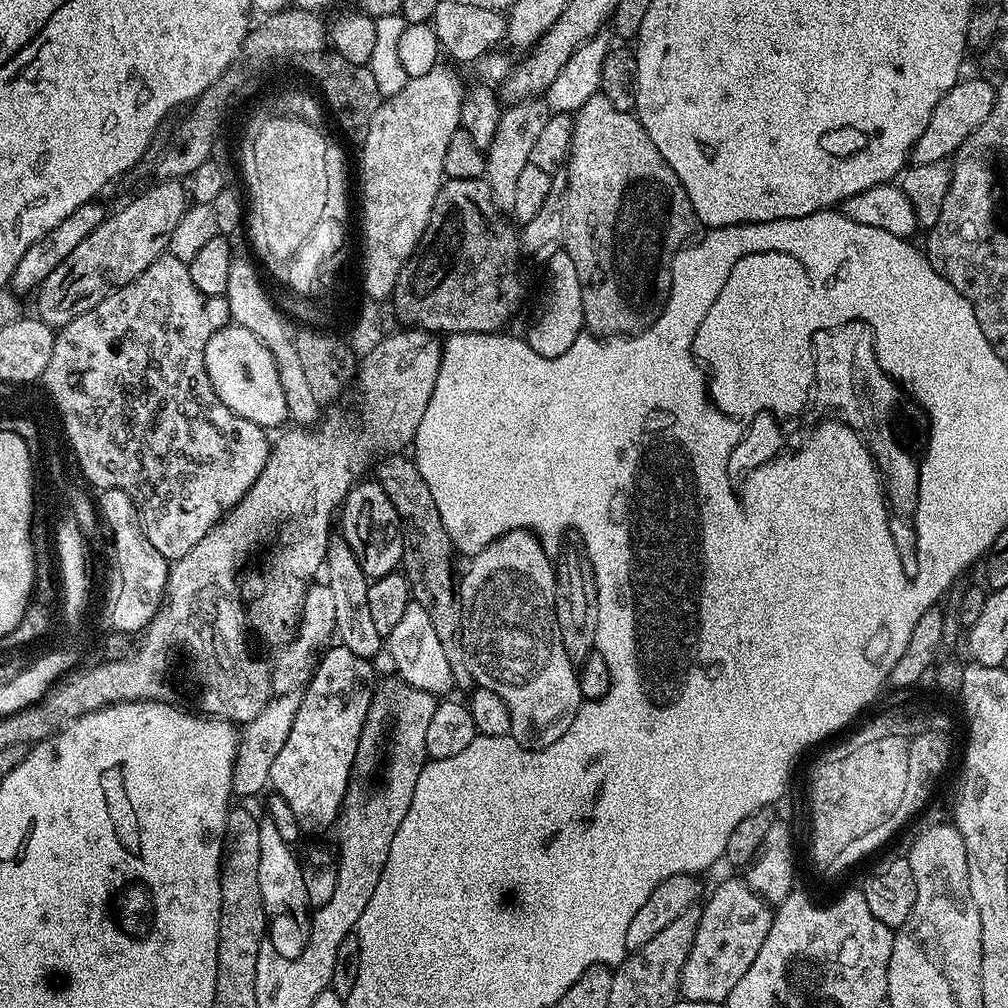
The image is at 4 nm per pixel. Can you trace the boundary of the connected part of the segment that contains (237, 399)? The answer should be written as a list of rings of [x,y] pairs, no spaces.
[[[233,323],[218,329],[210,342],[206,342],[204,365],[216,399],[234,410],[234,414],[265,430],[279,429],[279,424],[289,419],[286,394],[282,394],[282,382],[274,358],[261,340],[250,334],[250,330]]]

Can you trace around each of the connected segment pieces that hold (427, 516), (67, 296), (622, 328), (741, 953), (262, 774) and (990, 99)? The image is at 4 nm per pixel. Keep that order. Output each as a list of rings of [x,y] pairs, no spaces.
[[[404,454],[385,455],[375,468],[375,479],[382,486],[386,498],[390,498],[390,506],[398,510],[400,531],[404,533],[402,572],[408,577],[411,599],[418,606],[426,606],[434,631],[438,633],[438,642],[442,642],[442,650],[446,650],[446,662],[450,662],[455,687],[471,689],[474,681],[468,669],[468,660],[464,657],[458,576],[452,573],[452,539],[446,534],[446,526],[442,526],[438,506],[434,506],[434,497],[430,494],[430,486],[426,486],[426,478],[418,474],[415,459],[408,457],[407,460]]]
[[[160,180],[113,216],[105,215],[102,226],[89,234],[70,258],[40,284],[34,296],[35,315],[53,330],[59,330],[74,322],[78,314],[86,314],[86,310],[98,306],[111,292],[138,278],[146,266],[168,252],[170,234],[174,234],[174,226],[178,226],[178,218],[182,218],[189,203],[190,197],[180,180]]]
[[[597,94],[589,98],[579,112],[575,113],[572,121],[572,150],[568,154],[566,165],[568,174],[568,213],[566,214],[566,234],[564,235],[563,251],[570,254],[574,266],[578,269],[578,282],[582,286],[582,314],[584,315],[584,327],[591,335],[607,338],[610,336],[637,336],[645,332],[650,325],[660,316],[664,304],[668,301],[668,291],[672,285],[672,260],[697,239],[702,225],[694,214],[694,206],[690,206],[690,198],[678,182],[678,174],[670,170],[666,158],[658,154],[658,146],[650,142],[650,134],[640,125],[632,112],[618,110],[618,106],[610,103],[610,98]]]
[[[744,878],[722,881],[713,890],[712,897],[706,900],[700,908],[698,934],[694,934],[690,958],[686,958],[686,966],[682,966],[680,996],[685,1000],[716,1006],[727,1001],[730,990],[734,990],[742,974],[750,970],[750,962],[758,958],[758,950],[762,950],[766,934],[770,934],[774,908]]]
[[[296,690],[273,695],[262,712],[245,723],[244,732],[242,728],[238,736],[236,761],[232,771],[232,791],[237,797],[256,796],[263,788],[269,787],[270,766],[274,766],[274,758],[278,758],[278,750],[282,750],[282,745],[290,734],[290,726],[294,724],[300,698],[301,693]]]
[[[961,79],[946,93],[934,106],[934,114],[930,114],[930,122],[926,122],[926,130],[918,138],[916,145],[912,147],[910,157],[912,164],[933,164],[939,160],[947,161],[955,153],[956,149],[986,122],[990,110],[994,110],[994,98],[996,90],[993,81]]]

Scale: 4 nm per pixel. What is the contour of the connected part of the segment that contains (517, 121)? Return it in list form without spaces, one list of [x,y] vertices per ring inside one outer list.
[[[529,98],[521,100],[519,104],[508,104],[501,111],[498,130],[494,132],[494,142],[486,149],[484,158],[486,170],[483,179],[488,181],[494,202],[505,214],[512,211],[518,174],[522,174],[522,170],[529,164],[530,150],[534,147],[542,126],[546,126],[549,115],[545,101],[540,98]]]

